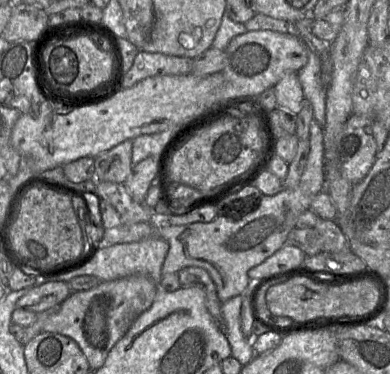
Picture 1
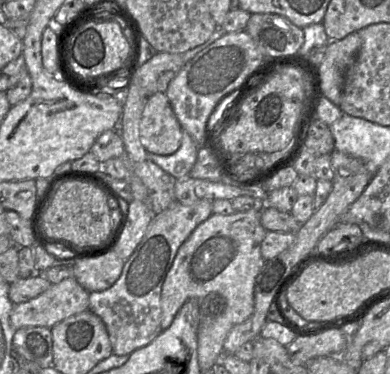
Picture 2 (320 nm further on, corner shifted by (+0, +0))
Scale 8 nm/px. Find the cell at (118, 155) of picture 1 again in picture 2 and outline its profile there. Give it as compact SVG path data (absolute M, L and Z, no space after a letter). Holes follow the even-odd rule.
M157 92L147 99L139 135L142 146L149 153L167 156L179 149L182 127L164 92Z

